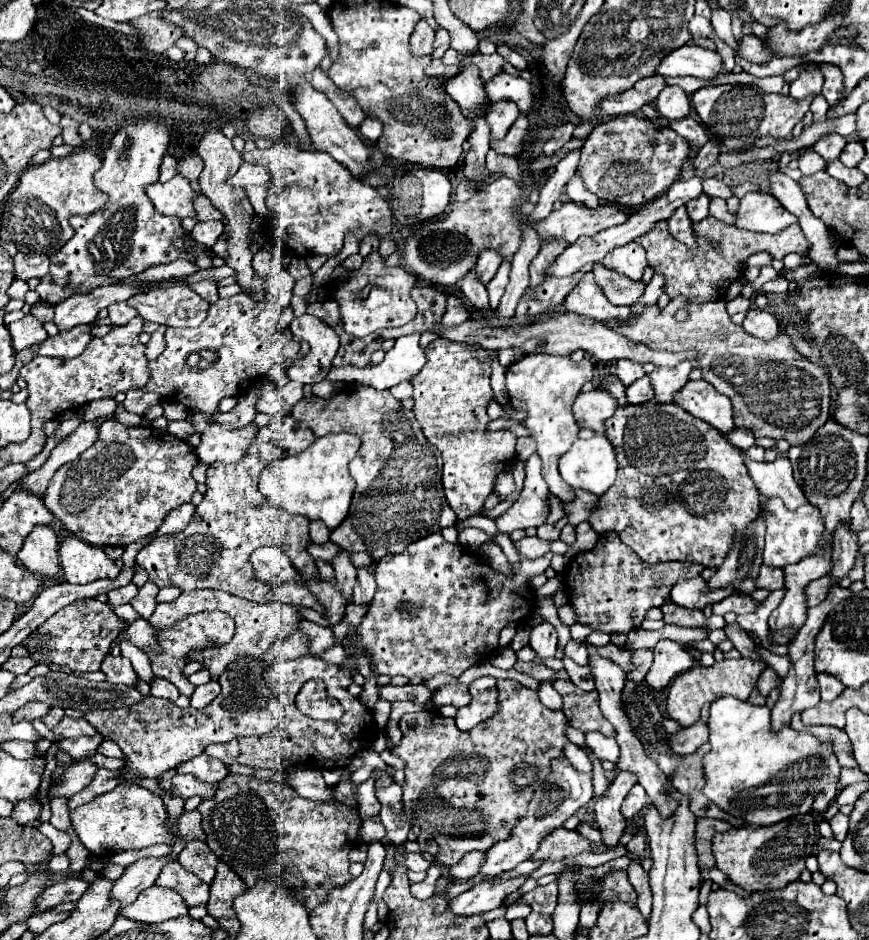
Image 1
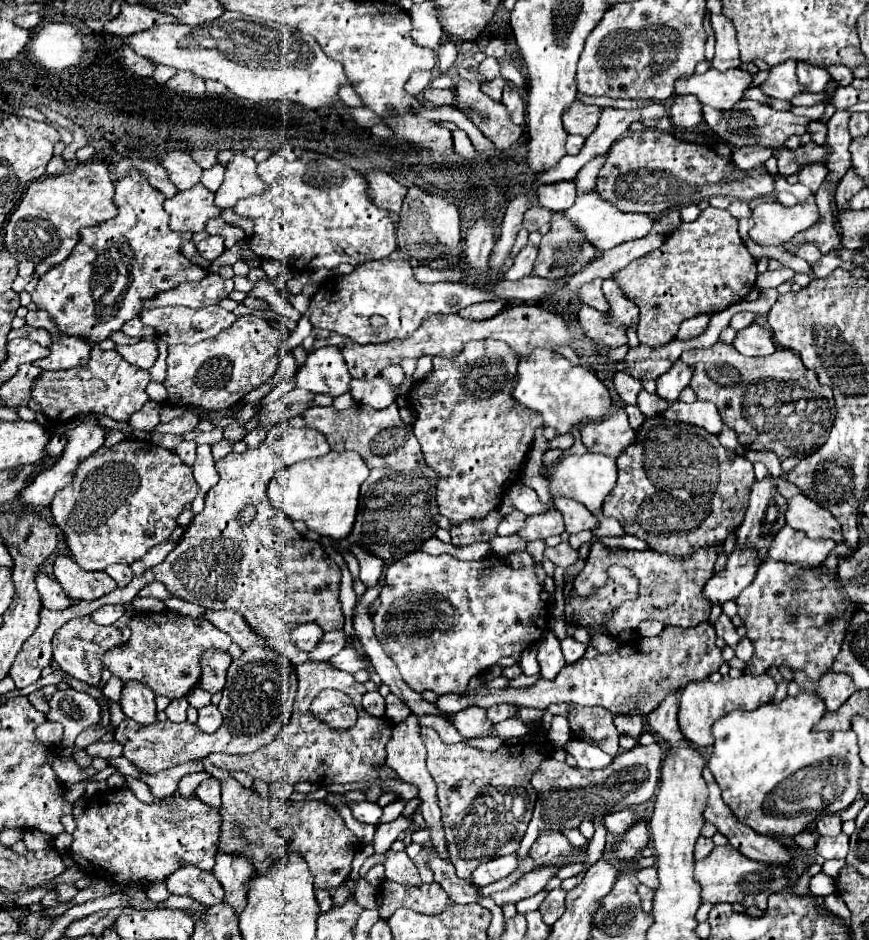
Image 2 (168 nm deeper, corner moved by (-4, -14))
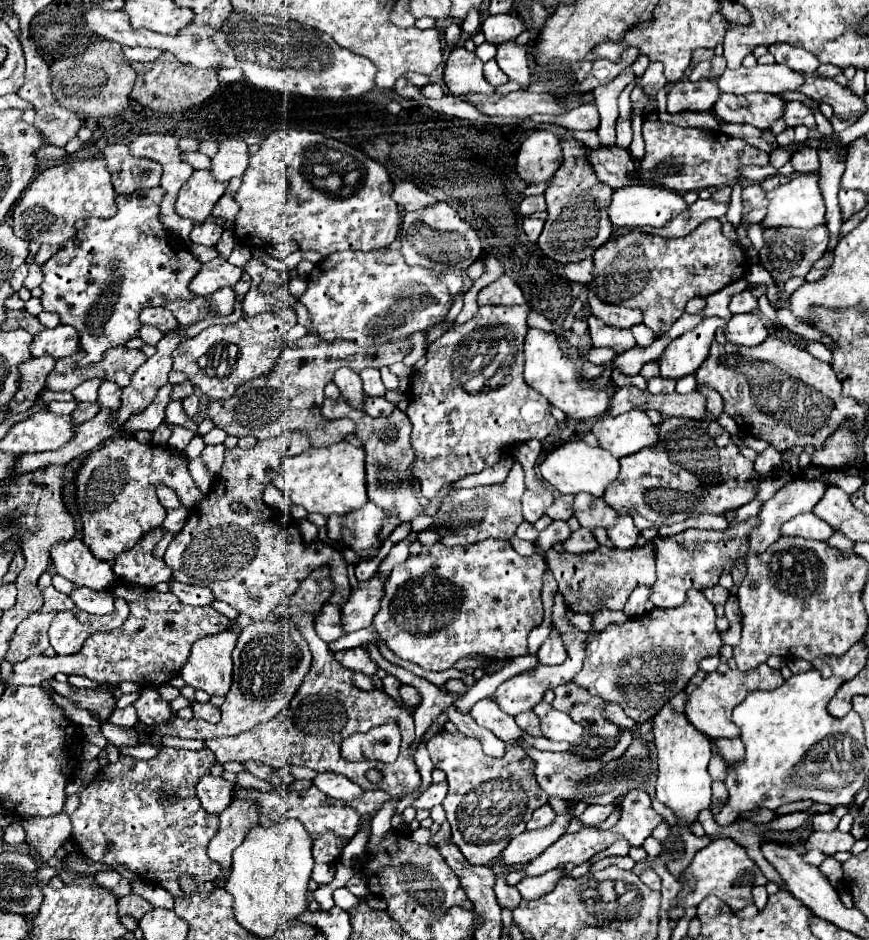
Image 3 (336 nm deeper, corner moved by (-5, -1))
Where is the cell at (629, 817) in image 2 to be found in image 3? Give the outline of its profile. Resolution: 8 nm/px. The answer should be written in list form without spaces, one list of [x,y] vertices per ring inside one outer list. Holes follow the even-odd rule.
[[[589,805],[583,811],[583,815],[579,815],[577,819],[583,825],[593,825],[595,827],[595,825],[601,825],[613,813],[613,809],[615,809],[615,805]]]

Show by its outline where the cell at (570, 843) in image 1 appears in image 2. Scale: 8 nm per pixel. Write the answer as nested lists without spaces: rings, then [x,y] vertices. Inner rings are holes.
[[[550,830],[550,834],[542,834],[542,838],[538,838],[538,842],[530,848],[530,858],[538,866],[560,866],[564,860],[574,860],[576,856],[578,852],[566,836],[554,830]]]

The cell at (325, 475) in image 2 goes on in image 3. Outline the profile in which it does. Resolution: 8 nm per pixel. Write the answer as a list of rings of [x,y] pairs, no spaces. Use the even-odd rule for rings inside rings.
[[[349,441],[319,449],[311,447],[295,457],[283,459],[273,483],[283,495],[291,497],[295,505],[305,507],[307,513],[321,513],[323,517],[347,515],[369,501],[365,487],[365,451]]]

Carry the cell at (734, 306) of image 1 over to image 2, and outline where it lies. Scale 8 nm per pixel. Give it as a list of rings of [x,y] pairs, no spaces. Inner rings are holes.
[[[738,312],[738,314],[734,314],[734,316],[732,316],[730,326],[738,332],[738,330],[742,330],[742,328],[750,326],[752,322],[754,322],[754,314],[752,314],[752,312]]]

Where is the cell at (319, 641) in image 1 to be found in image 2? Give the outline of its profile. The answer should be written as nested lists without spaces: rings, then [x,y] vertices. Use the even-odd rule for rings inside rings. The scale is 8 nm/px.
[[[344,648],[340,654],[332,656],[328,662],[330,662],[334,668],[344,670],[344,672],[350,672],[350,674],[354,674],[356,670],[362,670],[362,668],[364,668],[364,662],[362,662],[362,660],[354,654],[354,650],[350,650],[350,648]]]

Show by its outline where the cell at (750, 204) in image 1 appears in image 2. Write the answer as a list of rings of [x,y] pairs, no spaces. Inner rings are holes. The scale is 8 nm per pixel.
[[[814,196],[806,204],[796,204],[792,208],[780,202],[764,202],[752,210],[754,226],[750,238],[762,246],[780,246],[788,242],[802,230],[808,230],[818,220],[818,208]]]

